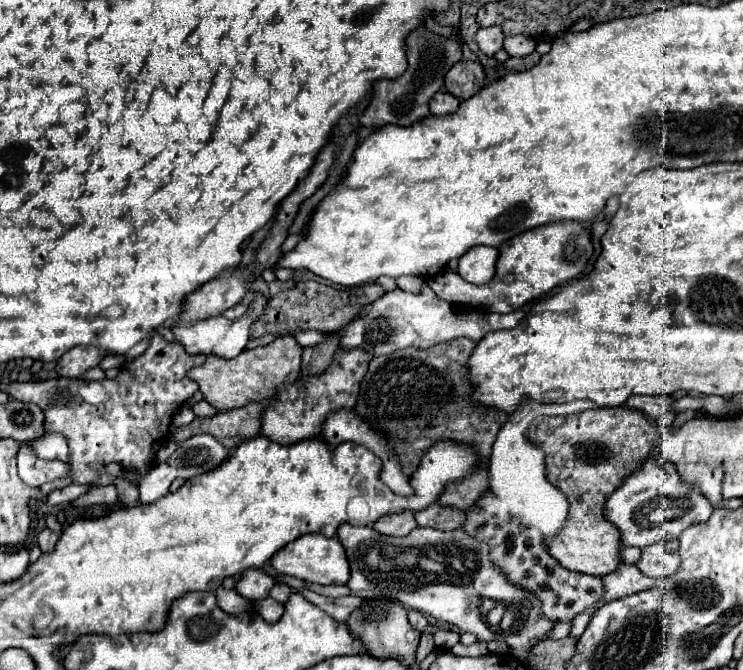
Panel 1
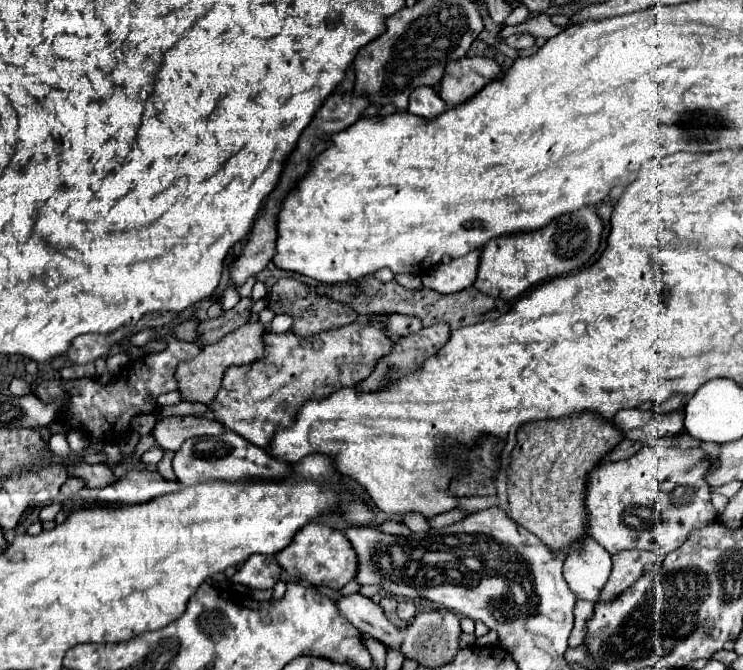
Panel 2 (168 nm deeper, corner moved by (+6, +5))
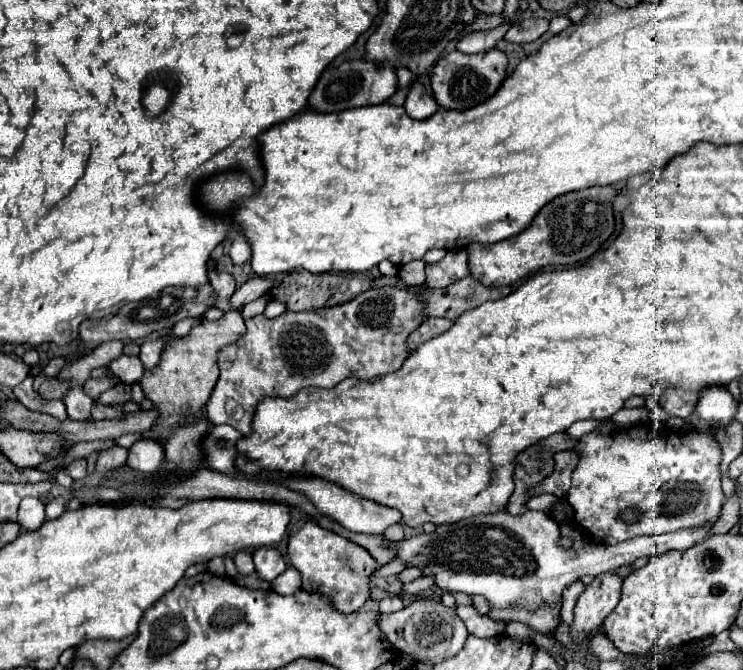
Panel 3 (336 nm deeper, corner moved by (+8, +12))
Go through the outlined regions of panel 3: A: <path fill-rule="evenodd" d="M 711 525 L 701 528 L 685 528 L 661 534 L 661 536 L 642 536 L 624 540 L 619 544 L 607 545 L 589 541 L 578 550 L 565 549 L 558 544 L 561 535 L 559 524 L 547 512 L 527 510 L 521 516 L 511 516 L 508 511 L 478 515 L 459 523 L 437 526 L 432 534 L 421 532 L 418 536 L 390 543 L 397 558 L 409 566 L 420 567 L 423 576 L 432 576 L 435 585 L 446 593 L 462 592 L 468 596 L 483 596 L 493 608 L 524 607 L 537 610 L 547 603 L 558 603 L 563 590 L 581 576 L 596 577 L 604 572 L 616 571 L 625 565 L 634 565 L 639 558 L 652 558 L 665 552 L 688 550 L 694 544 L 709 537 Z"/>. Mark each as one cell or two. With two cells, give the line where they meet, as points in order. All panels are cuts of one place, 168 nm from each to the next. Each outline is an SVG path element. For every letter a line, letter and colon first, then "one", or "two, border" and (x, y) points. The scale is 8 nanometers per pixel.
A: one

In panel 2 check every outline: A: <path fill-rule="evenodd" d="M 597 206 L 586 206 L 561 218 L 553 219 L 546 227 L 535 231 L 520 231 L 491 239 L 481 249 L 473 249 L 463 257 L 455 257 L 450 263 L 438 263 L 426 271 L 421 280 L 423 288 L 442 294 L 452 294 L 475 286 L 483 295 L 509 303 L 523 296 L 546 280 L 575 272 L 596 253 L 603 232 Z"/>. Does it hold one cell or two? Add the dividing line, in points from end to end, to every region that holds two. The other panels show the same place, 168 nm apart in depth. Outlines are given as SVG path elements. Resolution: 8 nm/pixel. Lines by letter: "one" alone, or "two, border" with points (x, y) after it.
A: two, border (481, 249), (478, 269), (474, 279), (475, 285)

